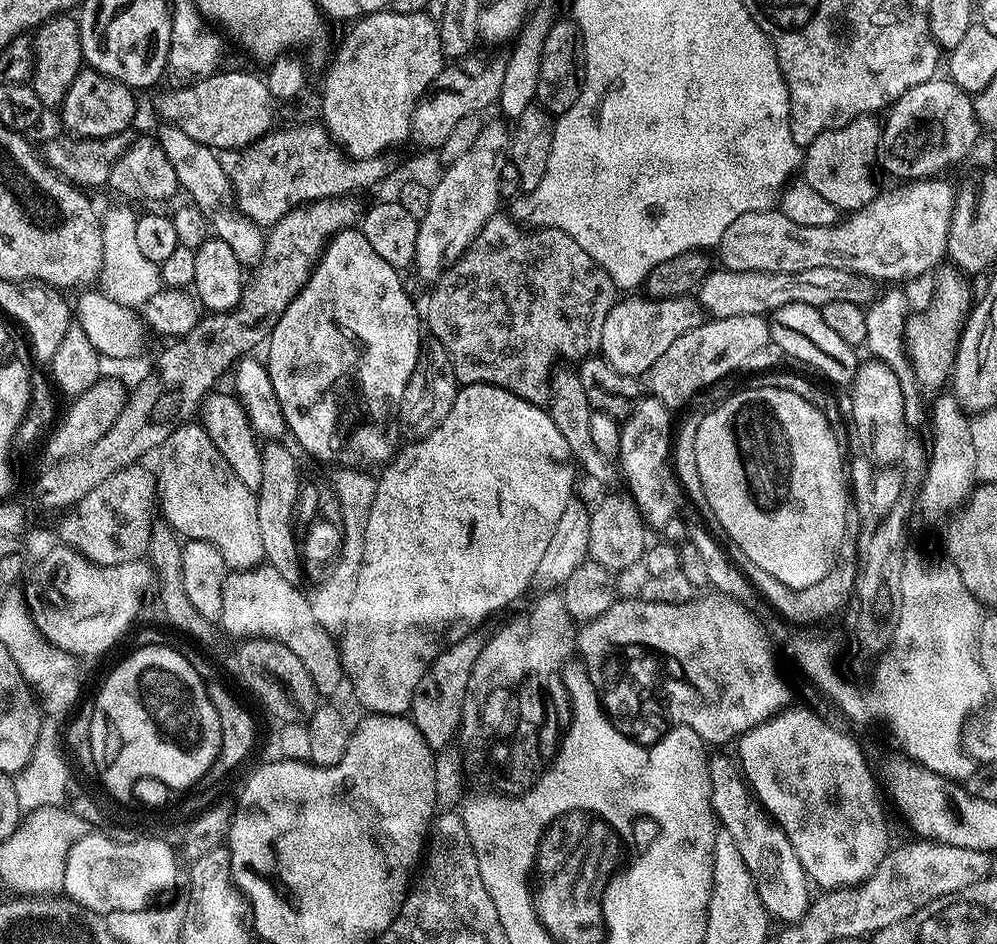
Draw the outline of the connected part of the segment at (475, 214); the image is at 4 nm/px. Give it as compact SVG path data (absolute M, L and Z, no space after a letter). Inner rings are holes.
M503 119L484 120L484 125L478 133L478 138L471 145L470 150L459 153L456 160L451 165L445 167L441 181L432 188L432 197L430 198L430 210L426 210L426 218L419 220L420 229L418 230L418 242L416 243L415 265L421 268L426 275L431 278L439 277L444 271L446 265L455 260L457 256L465 252L470 246L470 242L478 234L478 230L489 220L490 217L497 215L496 208L502 203L500 194L500 175L502 166L509 164L509 141L510 128Z

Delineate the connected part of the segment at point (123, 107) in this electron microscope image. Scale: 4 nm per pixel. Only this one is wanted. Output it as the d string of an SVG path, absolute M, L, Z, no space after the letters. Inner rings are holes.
M84 66L74 82L70 82L70 90L66 90L66 98L58 109L58 115L64 119L68 127L65 129L73 136L106 138L131 129L132 119L136 116L136 100L132 96L135 96L133 89L122 82Z

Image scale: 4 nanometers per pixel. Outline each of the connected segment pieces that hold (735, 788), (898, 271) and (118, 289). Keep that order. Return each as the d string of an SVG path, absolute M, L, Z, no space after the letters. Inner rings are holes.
M713 755L708 762L712 811L719 827L724 829L738 846L738 853L746 864L746 869L756 883L758 898L764 904L769 917L776 916L785 925L800 920L808 909L810 879L804 872L802 862L794 852L794 846L782 828L762 811L761 805L754 799L737 761L731 756ZM732 758L732 760L731 760Z
M940 179L897 183L897 188L881 191L857 212L849 212L828 226L798 226L783 210L742 214L722 234L719 263L731 272L840 267L872 282L912 280L923 272L931 273L945 259L952 221L954 188Z
M112 208L101 215L103 264L100 267L98 286L111 301L140 308L147 304L154 294L160 292L164 283L161 267L139 252L135 238L136 217L135 211L126 208Z

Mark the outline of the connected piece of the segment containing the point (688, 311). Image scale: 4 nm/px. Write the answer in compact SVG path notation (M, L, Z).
M628 294L617 299L616 305L606 314L606 326L602 326L599 351L614 371L624 376L643 377L690 330L702 323L702 307L699 299L691 295L676 296L673 300L657 300L647 294Z

